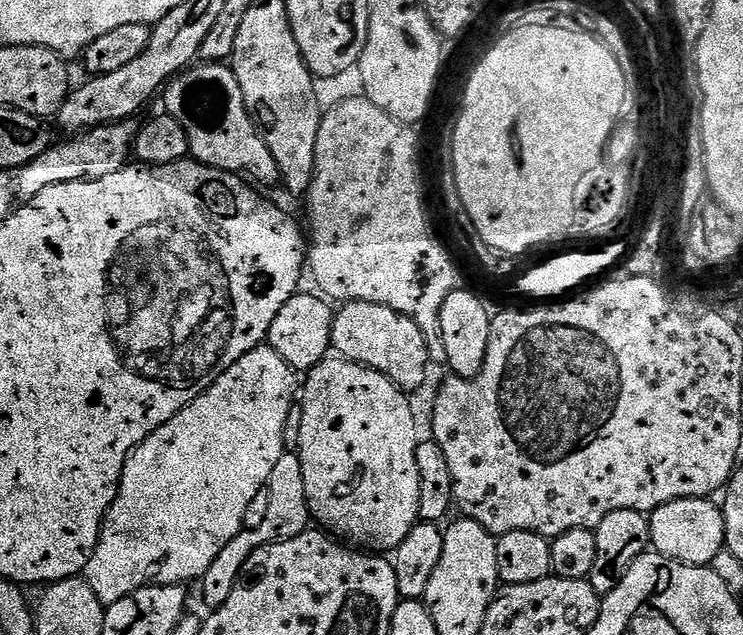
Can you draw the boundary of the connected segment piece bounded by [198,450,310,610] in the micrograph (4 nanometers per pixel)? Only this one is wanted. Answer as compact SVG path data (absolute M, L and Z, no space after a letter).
M286 450L282 458L278 458L278 463L274 466L274 474L270 474L268 479L267 489L270 494L270 507L266 510L266 519L262 522L262 526L258 526L258 530L245 528L233 540L226 542L226 550L222 550L218 558L214 558L210 570L206 570L206 574L198 581L200 596L204 599L208 610L220 608L226 602L226 598L230 598L230 590L234 590L242 566L246 566L254 550L267 544L274 544L277 540L289 540L309 531L310 513L306 498L306 482L302 478L302 462L295 451Z

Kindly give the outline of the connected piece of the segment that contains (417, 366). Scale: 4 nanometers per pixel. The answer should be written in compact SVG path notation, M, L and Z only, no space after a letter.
M354 300L341 308L332 317L332 348L337 357L378 370L408 394L422 385L430 357L422 330L409 316L374 302Z

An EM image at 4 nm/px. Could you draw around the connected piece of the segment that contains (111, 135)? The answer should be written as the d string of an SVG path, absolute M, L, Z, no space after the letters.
M135 119L120 120L116 124L103 124L87 129L71 138L64 138L61 144L53 143L34 162L19 169L14 176L14 192L21 201L32 200L46 186L58 186L62 182L75 180L97 180L106 174L122 170L130 160L136 143L138 124Z

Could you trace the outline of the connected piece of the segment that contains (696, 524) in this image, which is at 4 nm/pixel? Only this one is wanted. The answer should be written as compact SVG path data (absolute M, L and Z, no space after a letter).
M682 498L658 506L648 516L650 544L666 558L690 566L711 566L724 547L724 509L712 498Z

